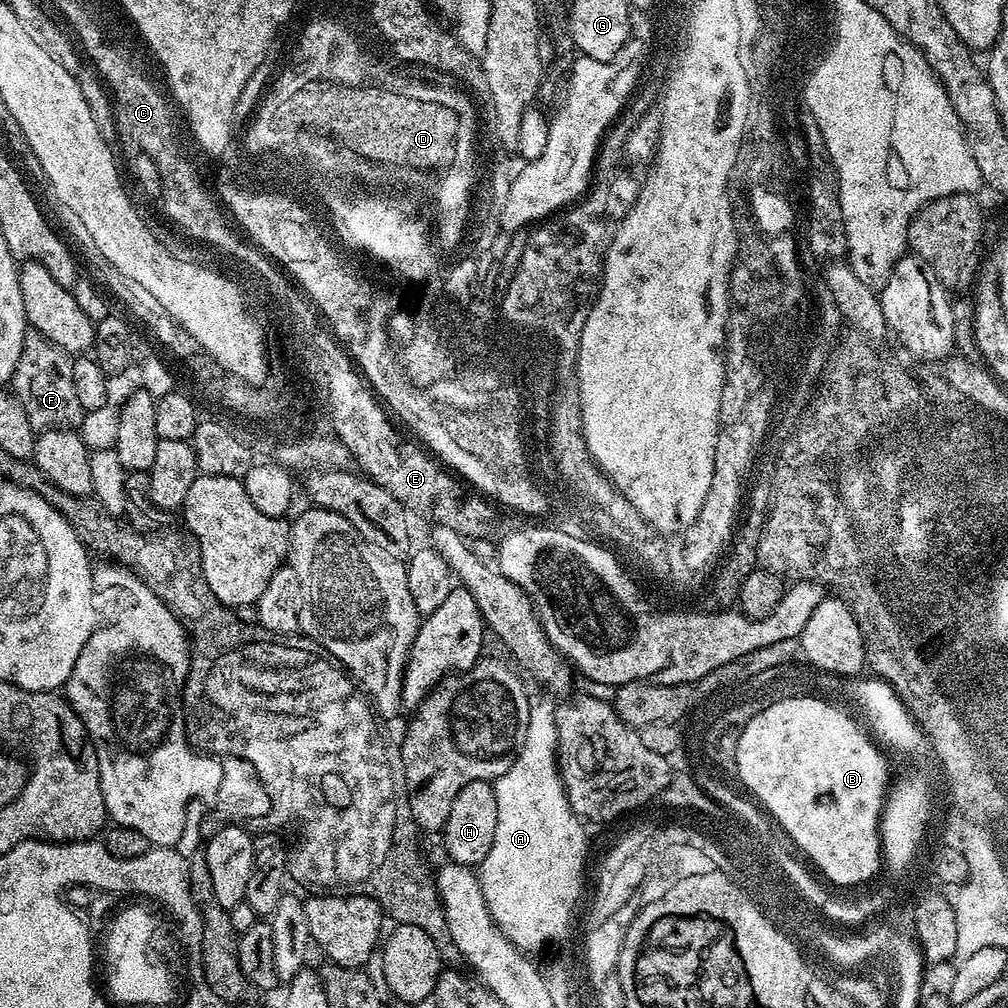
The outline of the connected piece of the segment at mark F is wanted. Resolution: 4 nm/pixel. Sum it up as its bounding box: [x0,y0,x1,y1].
[10,331,84,434]

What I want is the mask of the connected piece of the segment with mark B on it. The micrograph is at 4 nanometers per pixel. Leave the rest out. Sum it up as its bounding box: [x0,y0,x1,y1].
[734,694,890,885]

